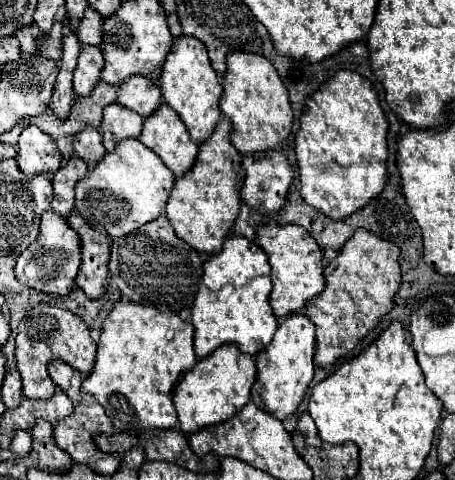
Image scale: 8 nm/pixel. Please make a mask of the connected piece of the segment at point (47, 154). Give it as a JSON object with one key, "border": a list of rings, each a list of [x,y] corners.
{"border":[[[30,125],[20,135],[16,161],[20,171],[32,179],[42,173],[58,171],[62,165],[62,155],[50,135],[40,131],[36,125]]]}

